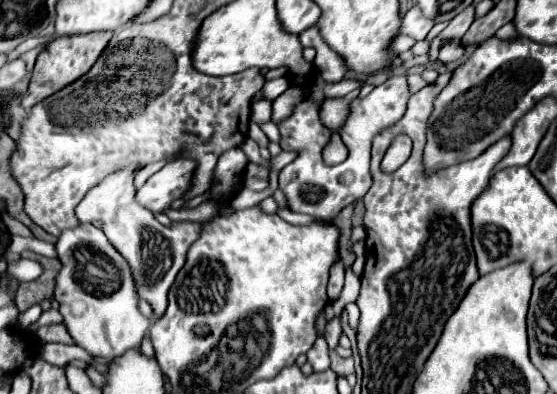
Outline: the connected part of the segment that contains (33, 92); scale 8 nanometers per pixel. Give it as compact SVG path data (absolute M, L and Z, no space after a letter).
M104 31L104 33L92 33L92 35L74 35L74 37L58 37L52 43L46 45L46 49L38 55L36 67L32 71L32 79L30 79L30 87L26 91L26 95L22 97L22 107L26 111L30 111L36 103L44 101L46 97L58 93L60 89L64 89L66 85L74 83L76 79L80 79L82 75L86 75L94 63L100 59L100 55L104 53L108 41L110 41L112 33Z

